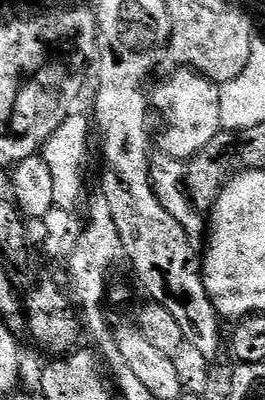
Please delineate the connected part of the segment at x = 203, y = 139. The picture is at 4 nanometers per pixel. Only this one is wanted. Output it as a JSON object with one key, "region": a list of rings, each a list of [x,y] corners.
{"region":[[[190,67],[177,70],[158,90],[153,90],[152,105],[162,112],[166,120],[166,130],[162,133],[161,152],[175,157],[178,161],[193,158],[203,151],[216,135],[223,131],[220,123],[220,85],[210,80],[205,73]]]}

